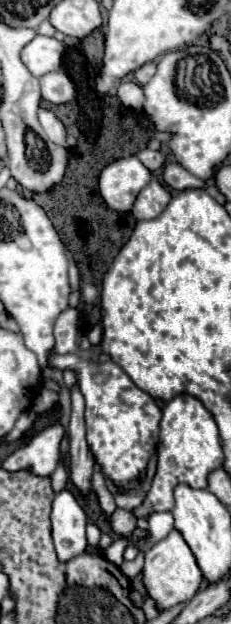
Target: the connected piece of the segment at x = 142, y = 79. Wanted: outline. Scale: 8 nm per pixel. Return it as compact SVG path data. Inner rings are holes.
M149 62L149 64L145 64L145 66L141 66L133 76L135 76L135 80L143 86L143 84L147 84L151 78L153 78L153 74L155 74L155 62Z

